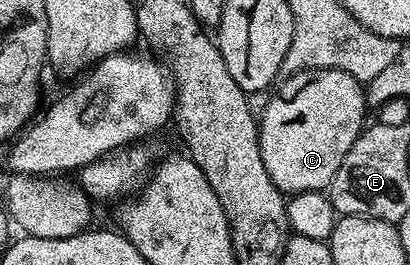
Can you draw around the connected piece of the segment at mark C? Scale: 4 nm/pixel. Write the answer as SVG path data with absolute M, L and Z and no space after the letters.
M306 68L281 79L272 94L264 113L258 116L266 174L285 194L327 189L338 174L338 166L342 166L342 158L366 127L365 89L342 70Z

